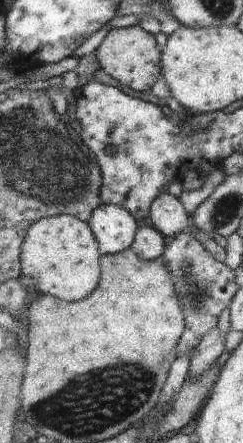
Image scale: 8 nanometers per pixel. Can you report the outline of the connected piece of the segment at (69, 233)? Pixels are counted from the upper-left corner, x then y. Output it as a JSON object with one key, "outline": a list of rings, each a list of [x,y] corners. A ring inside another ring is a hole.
{"outline":[[[71,214],[41,219],[30,229],[23,246],[22,282],[27,293],[42,293],[79,303],[91,297],[102,282],[102,247],[90,223]]]}

